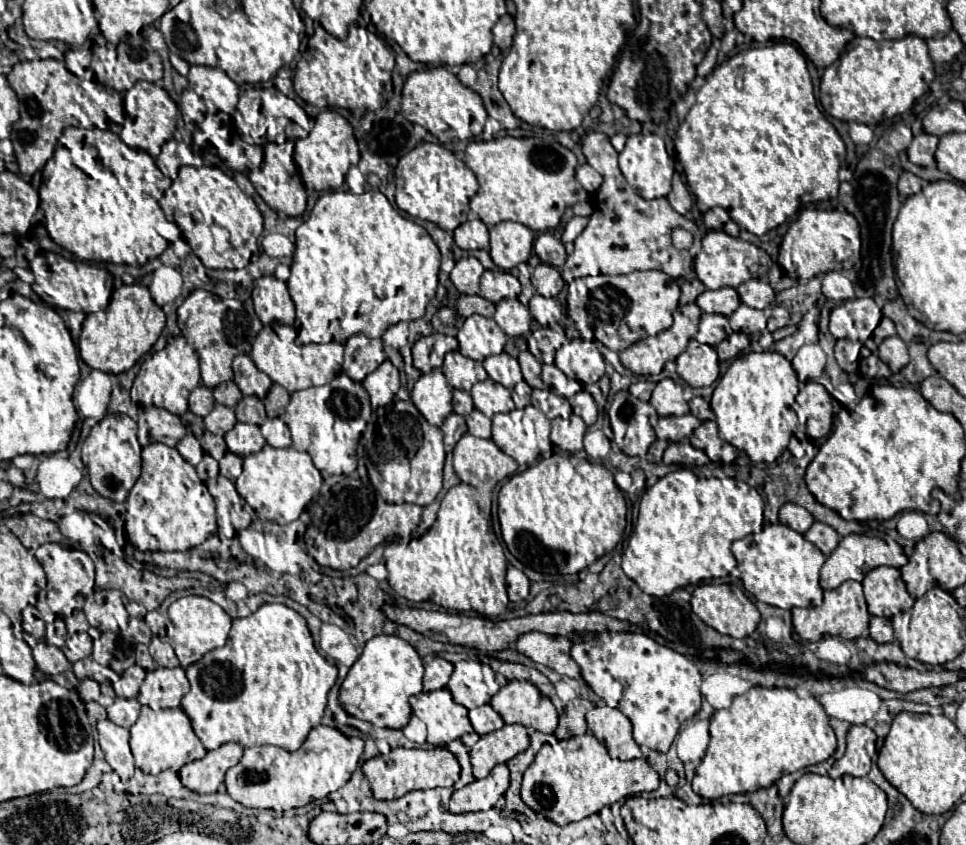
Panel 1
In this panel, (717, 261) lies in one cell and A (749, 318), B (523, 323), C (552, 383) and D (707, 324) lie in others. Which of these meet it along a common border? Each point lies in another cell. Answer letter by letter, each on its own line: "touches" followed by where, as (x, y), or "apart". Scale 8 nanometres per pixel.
A: apart
B: apart
C: apart
D: apart

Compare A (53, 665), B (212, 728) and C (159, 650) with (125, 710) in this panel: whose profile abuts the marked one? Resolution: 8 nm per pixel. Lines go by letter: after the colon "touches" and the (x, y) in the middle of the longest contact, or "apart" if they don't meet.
A: apart
B: apart
C: apart

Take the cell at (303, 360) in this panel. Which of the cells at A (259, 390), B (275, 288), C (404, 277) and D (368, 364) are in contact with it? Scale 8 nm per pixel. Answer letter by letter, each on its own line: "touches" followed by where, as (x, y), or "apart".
A: touches (259, 368)
B: touches (279, 323)
C: touches (310, 342)
D: touches (342, 361)

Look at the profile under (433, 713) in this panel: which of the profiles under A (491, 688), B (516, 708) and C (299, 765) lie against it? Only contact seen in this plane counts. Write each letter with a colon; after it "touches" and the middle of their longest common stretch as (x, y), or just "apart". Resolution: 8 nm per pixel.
A: touches (454, 700)
B: apart
C: apart

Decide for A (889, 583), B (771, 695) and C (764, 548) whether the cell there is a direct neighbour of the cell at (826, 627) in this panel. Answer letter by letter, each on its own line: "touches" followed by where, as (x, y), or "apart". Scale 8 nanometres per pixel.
A: touches (865, 599)
B: apart
C: touches (811, 606)

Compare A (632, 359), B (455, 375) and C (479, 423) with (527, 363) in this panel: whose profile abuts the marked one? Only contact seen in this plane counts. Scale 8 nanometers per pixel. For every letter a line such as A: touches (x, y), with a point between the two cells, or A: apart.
A: apart
B: apart
C: apart

